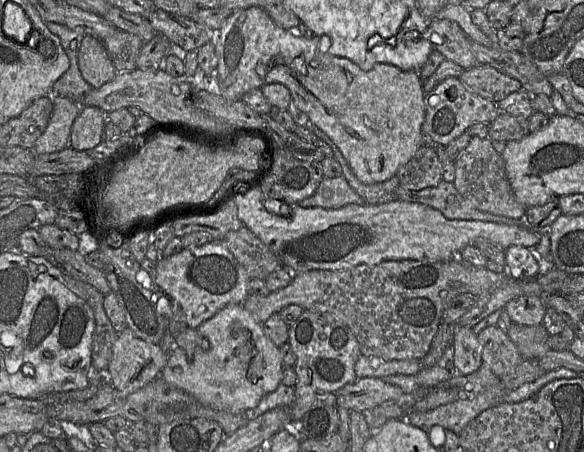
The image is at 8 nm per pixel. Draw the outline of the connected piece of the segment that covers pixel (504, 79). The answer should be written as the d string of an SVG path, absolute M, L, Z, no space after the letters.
M484 65L463 70L458 78L469 90L492 102L498 102L522 90L522 85L518 80Z

